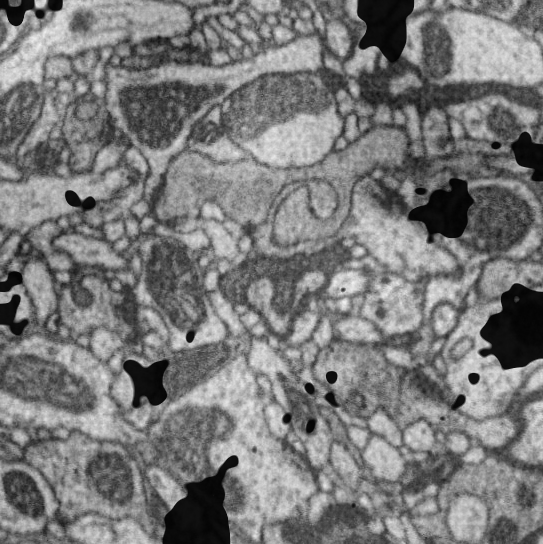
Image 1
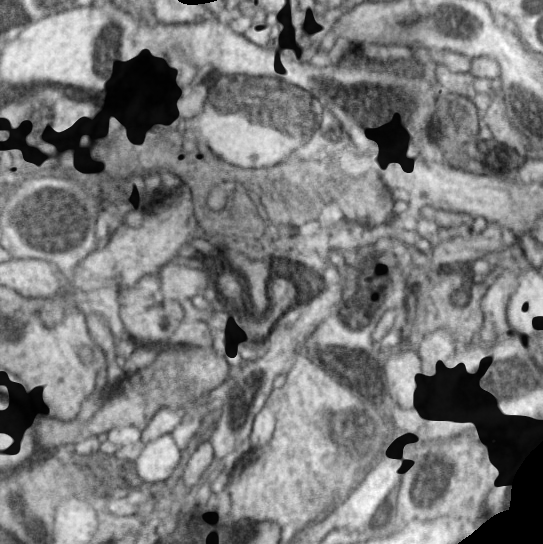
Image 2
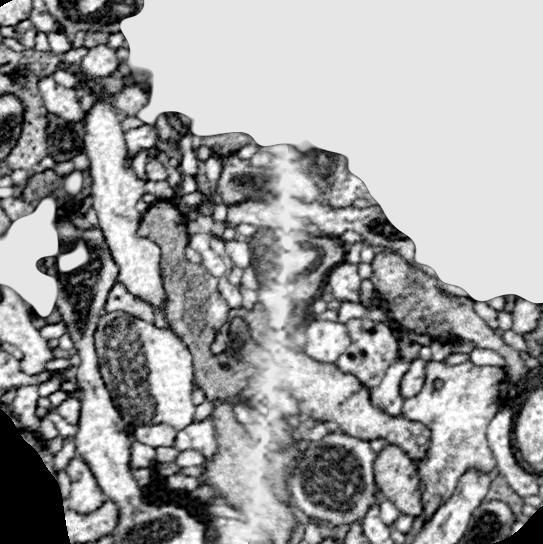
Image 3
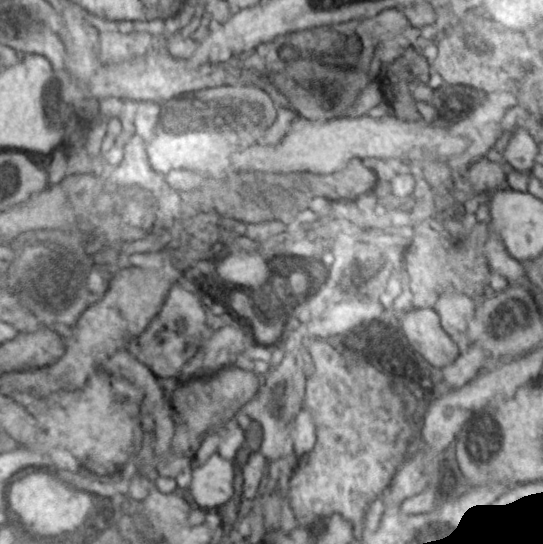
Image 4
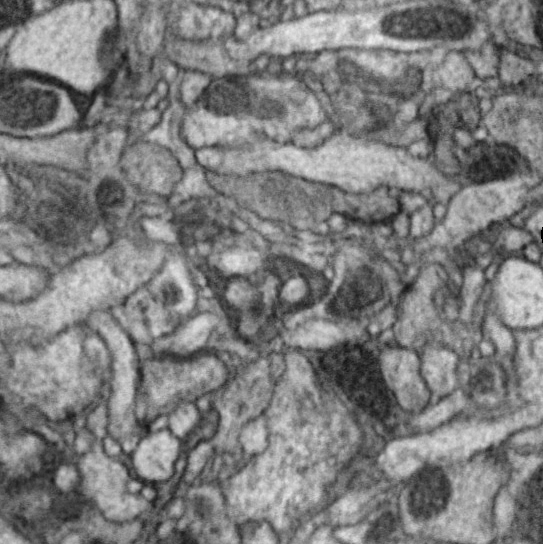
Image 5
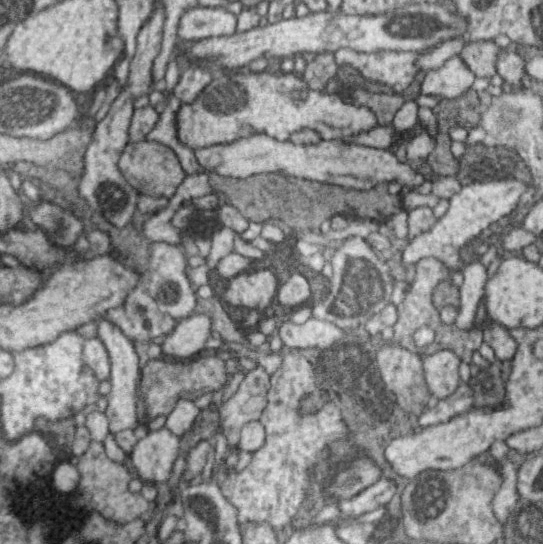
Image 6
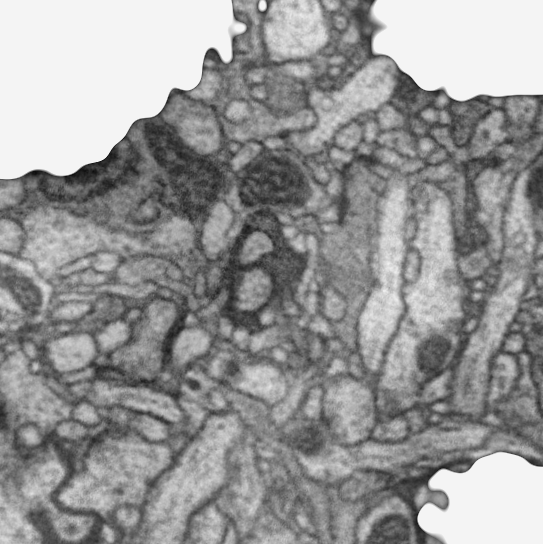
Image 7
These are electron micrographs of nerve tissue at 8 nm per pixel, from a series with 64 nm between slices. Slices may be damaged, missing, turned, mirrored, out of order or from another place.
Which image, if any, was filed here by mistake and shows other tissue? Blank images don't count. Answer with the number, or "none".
none

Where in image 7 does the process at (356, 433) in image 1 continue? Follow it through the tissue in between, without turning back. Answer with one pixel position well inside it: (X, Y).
(119, 332)

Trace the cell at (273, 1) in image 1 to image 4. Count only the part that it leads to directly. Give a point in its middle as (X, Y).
(220, 7)

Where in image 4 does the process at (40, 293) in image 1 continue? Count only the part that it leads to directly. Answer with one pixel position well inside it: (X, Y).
(495, 255)

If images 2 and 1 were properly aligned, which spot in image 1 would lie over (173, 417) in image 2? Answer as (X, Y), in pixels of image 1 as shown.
(369, 417)

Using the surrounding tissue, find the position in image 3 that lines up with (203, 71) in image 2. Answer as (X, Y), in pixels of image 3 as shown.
(127, 438)

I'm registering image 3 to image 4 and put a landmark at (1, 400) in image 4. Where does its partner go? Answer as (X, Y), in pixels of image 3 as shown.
(457, 499)

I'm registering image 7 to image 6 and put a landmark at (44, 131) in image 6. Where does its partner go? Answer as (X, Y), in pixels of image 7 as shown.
(366, 522)

